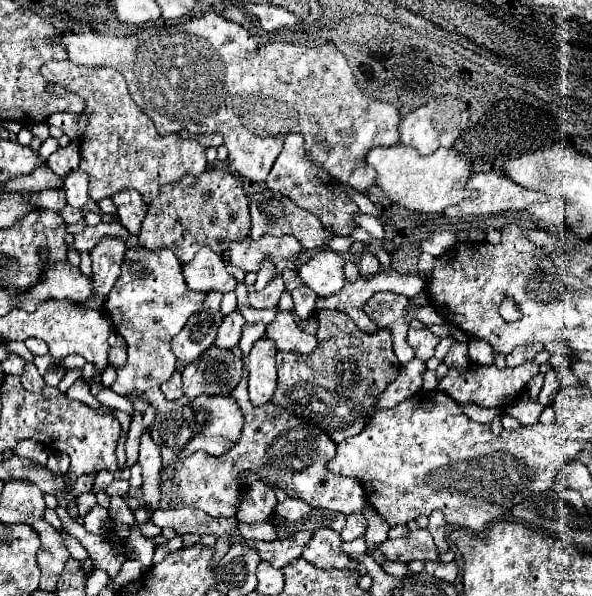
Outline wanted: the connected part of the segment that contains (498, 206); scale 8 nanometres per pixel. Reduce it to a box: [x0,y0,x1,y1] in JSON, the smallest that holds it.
[444,173,544,217]

